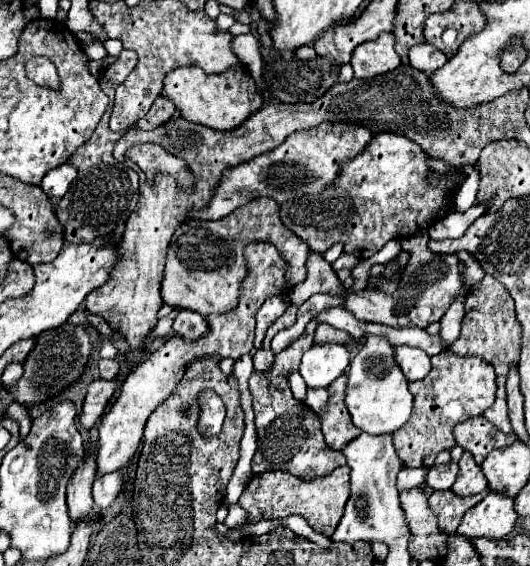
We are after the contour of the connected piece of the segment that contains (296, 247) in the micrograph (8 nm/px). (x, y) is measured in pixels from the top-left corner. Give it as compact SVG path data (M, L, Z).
M258 197L252 203L238 207L234 213L230 213L230 217L218 221L184 221L176 229L170 241L162 281L164 303L178 309L196 311L204 317L236 309L240 283L246 277L244 247L256 241L268 241L276 245L280 255L288 263L284 285L286 291L306 279L306 259L310 255L310 247L284 227L278 215L278 203L274 199Z

